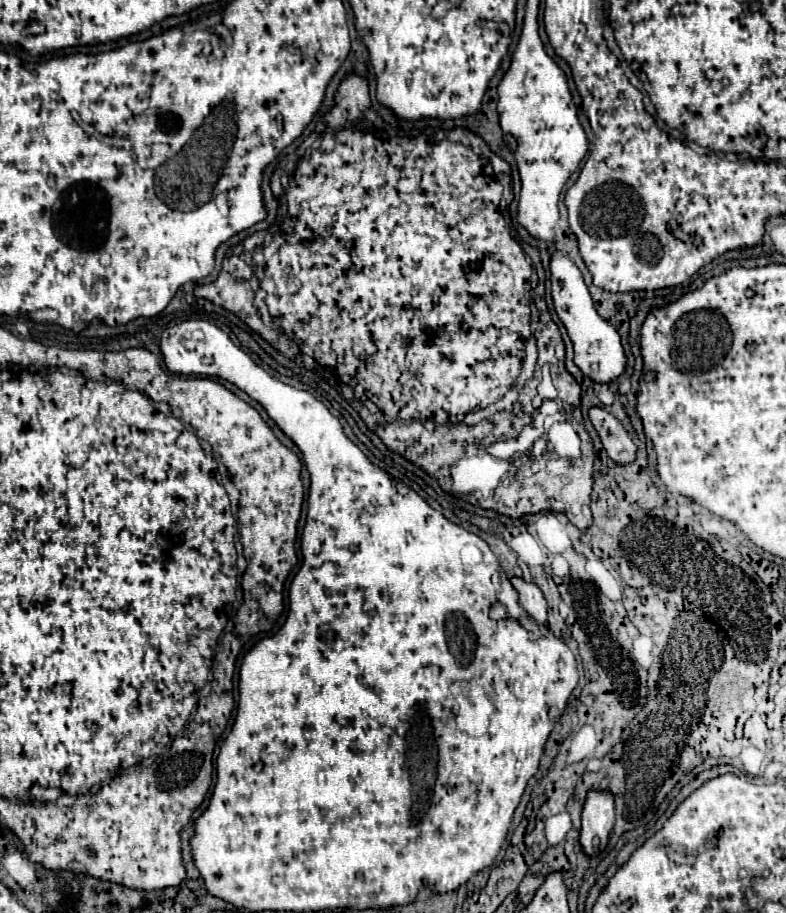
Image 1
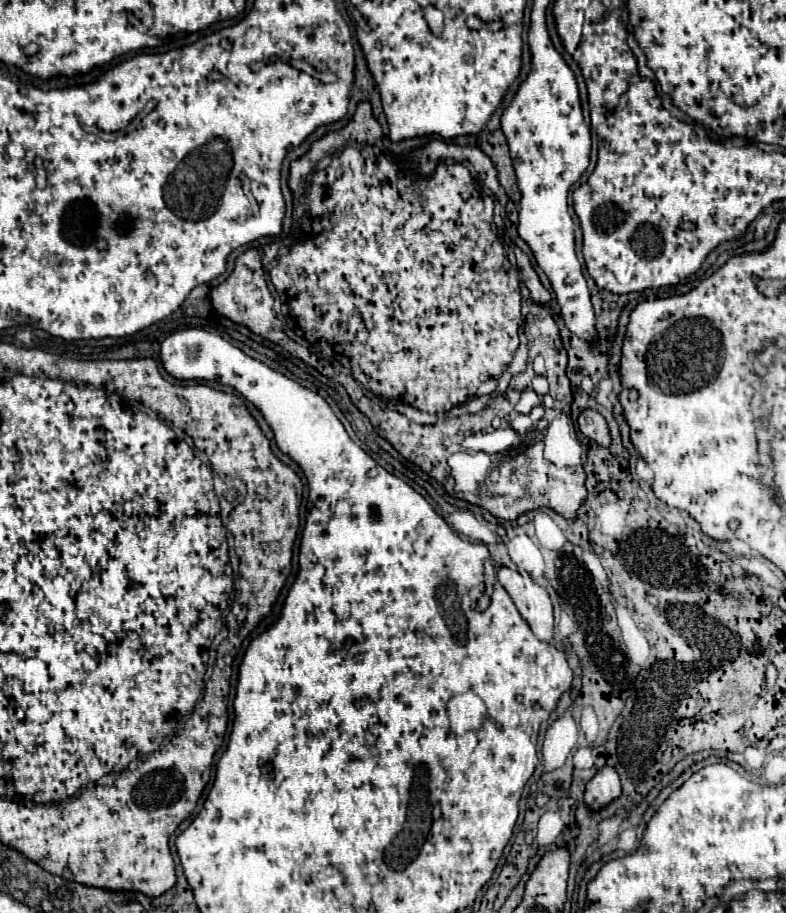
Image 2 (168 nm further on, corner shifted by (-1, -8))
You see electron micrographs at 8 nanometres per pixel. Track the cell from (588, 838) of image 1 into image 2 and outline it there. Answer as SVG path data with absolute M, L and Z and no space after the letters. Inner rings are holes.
M601 767L587 783L585 803L589 809L601 809L621 795L621 779L615 767Z

